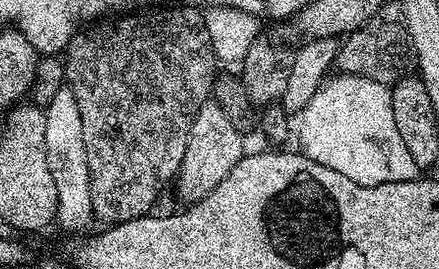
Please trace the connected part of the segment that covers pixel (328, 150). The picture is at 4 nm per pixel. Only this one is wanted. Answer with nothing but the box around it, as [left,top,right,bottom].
[299,72,418,186]

